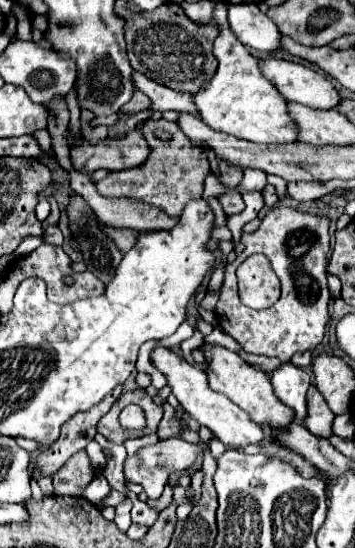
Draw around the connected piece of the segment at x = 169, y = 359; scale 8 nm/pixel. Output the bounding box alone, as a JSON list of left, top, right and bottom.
[150,347,320,477]

